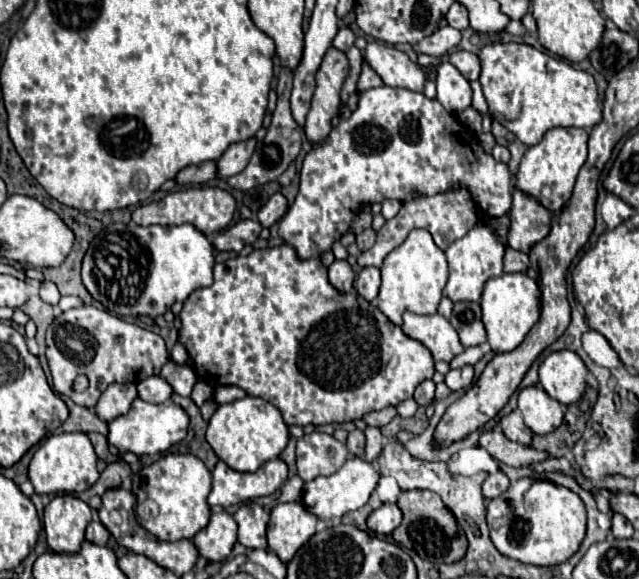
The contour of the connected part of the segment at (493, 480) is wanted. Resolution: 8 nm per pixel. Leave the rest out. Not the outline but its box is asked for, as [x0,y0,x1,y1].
[483,470,509,498]

